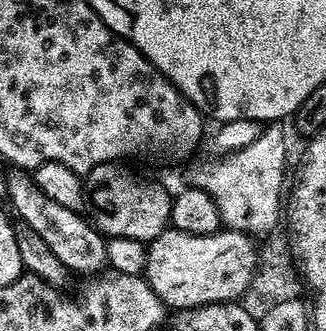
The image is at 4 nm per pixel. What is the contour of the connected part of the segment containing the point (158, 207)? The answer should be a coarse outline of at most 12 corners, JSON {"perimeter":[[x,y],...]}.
{"perimeter":[[93,171],[90,220],[108,238],[149,242],[172,218],[173,195],[123,172]]}

